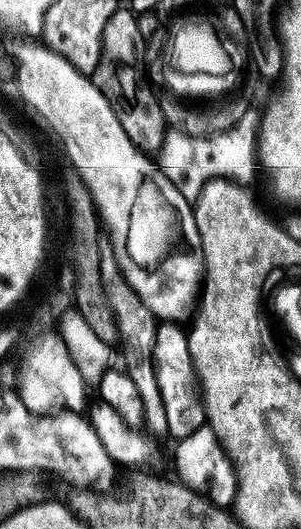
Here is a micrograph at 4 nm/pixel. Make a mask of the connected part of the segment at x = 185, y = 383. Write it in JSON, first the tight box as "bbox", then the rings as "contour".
{"bbox":[154,321,206,440],"contour":[[[161,321],[154,336],[154,372],[158,376],[158,392],[162,392],[162,405],[166,408],[167,437],[179,440],[198,432],[206,424],[204,398],[200,394],[200,381],[196,378],[194,360],[190,360],[188,330],[175,322]]]}

